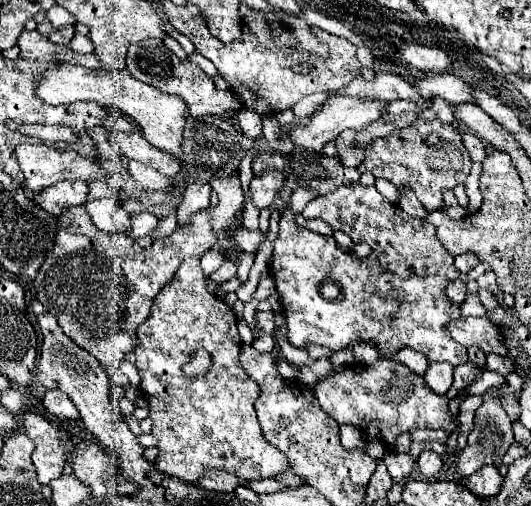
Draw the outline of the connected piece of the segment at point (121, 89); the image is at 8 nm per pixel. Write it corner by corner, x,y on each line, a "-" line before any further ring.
60,64
54,70
48,70
44,78
40,80
40,86
36,90
36,96
42,98
48,104
70,104
76,100
84,102
98,102
102,106
112,106
128,116
132,116
140,128
144,138
156,146
158,150
164,150
172,158
176,158
180,164
184,164
184,152
182,152
182,132
186,128
186,116
188,108
184,106
182,98
164,94
156,90
154,86
148,86
136,78
132,78
126,70
112,72
112,70
90,70
84,66
72,66
72,64

